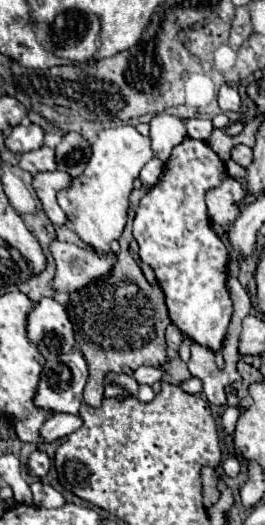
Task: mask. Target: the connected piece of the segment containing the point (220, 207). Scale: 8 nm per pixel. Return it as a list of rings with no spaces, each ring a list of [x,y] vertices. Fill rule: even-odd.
[[[228,178],[218,188],[208,190],[206,204],[208,204],[210,220],[222,226],[234,224],[236,218],[240,216],[240,202],[244,202],[244,198],[246,198],[246,190],[234,178]]]

